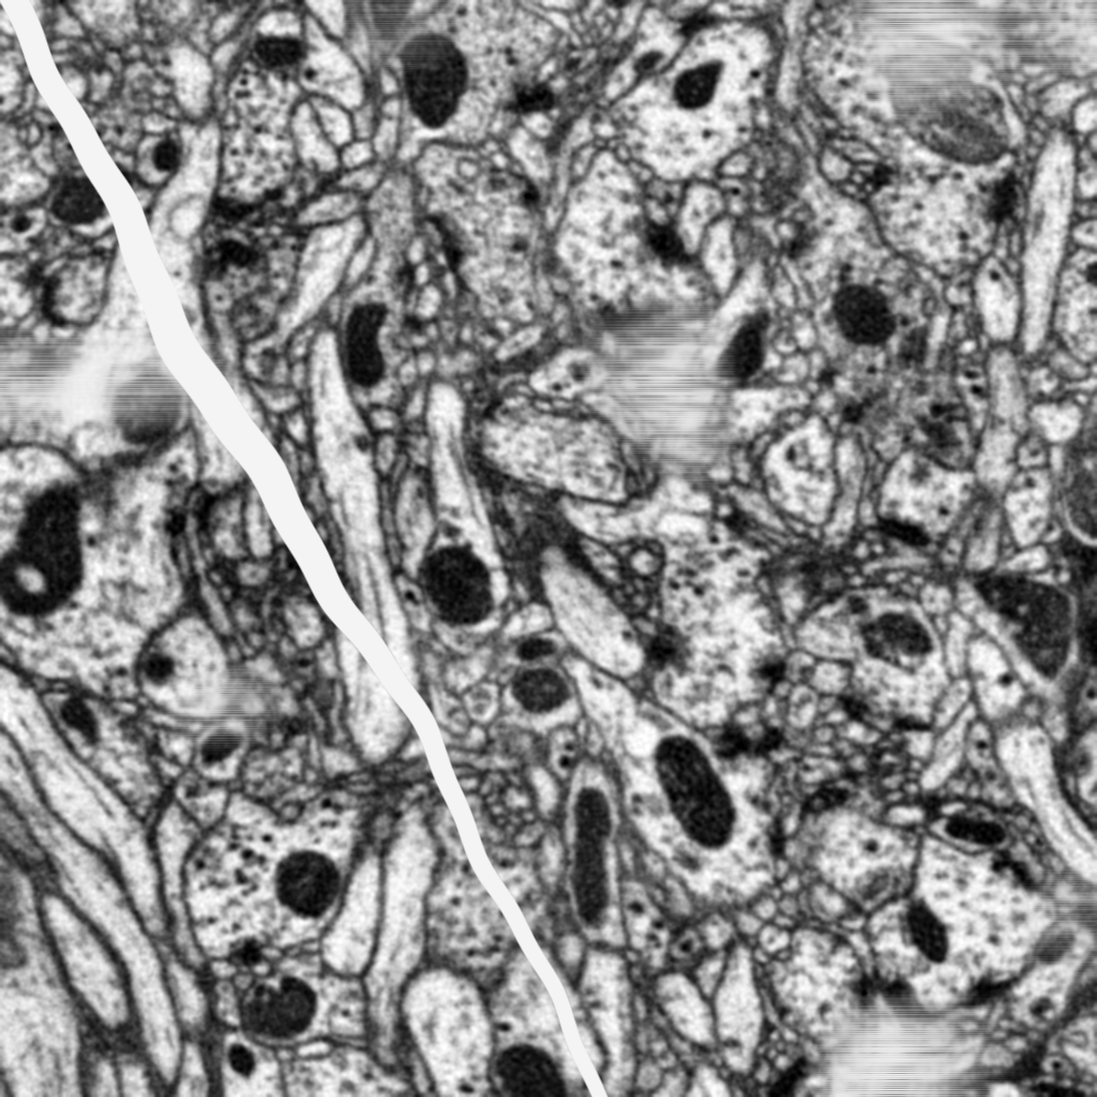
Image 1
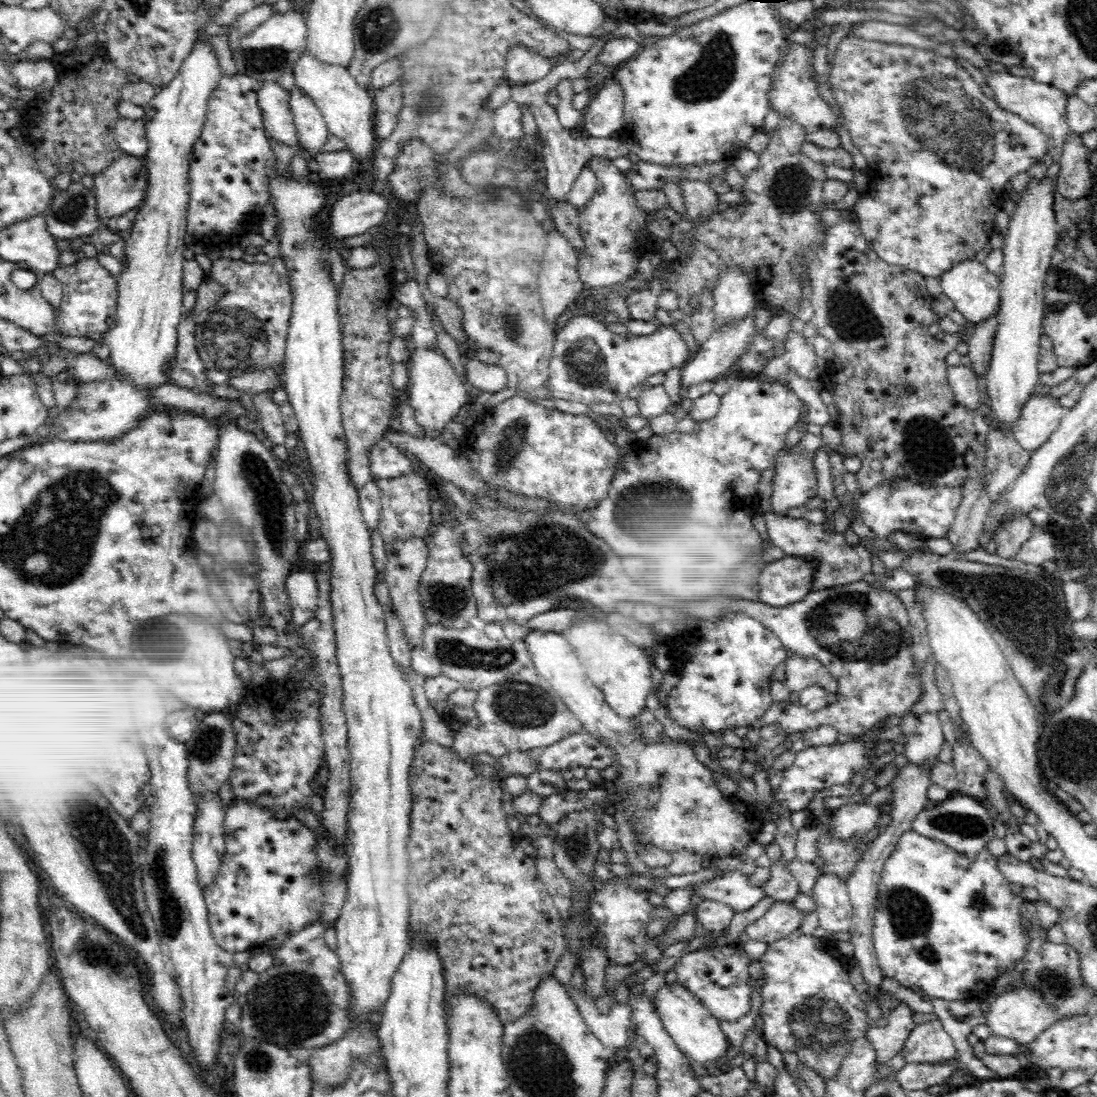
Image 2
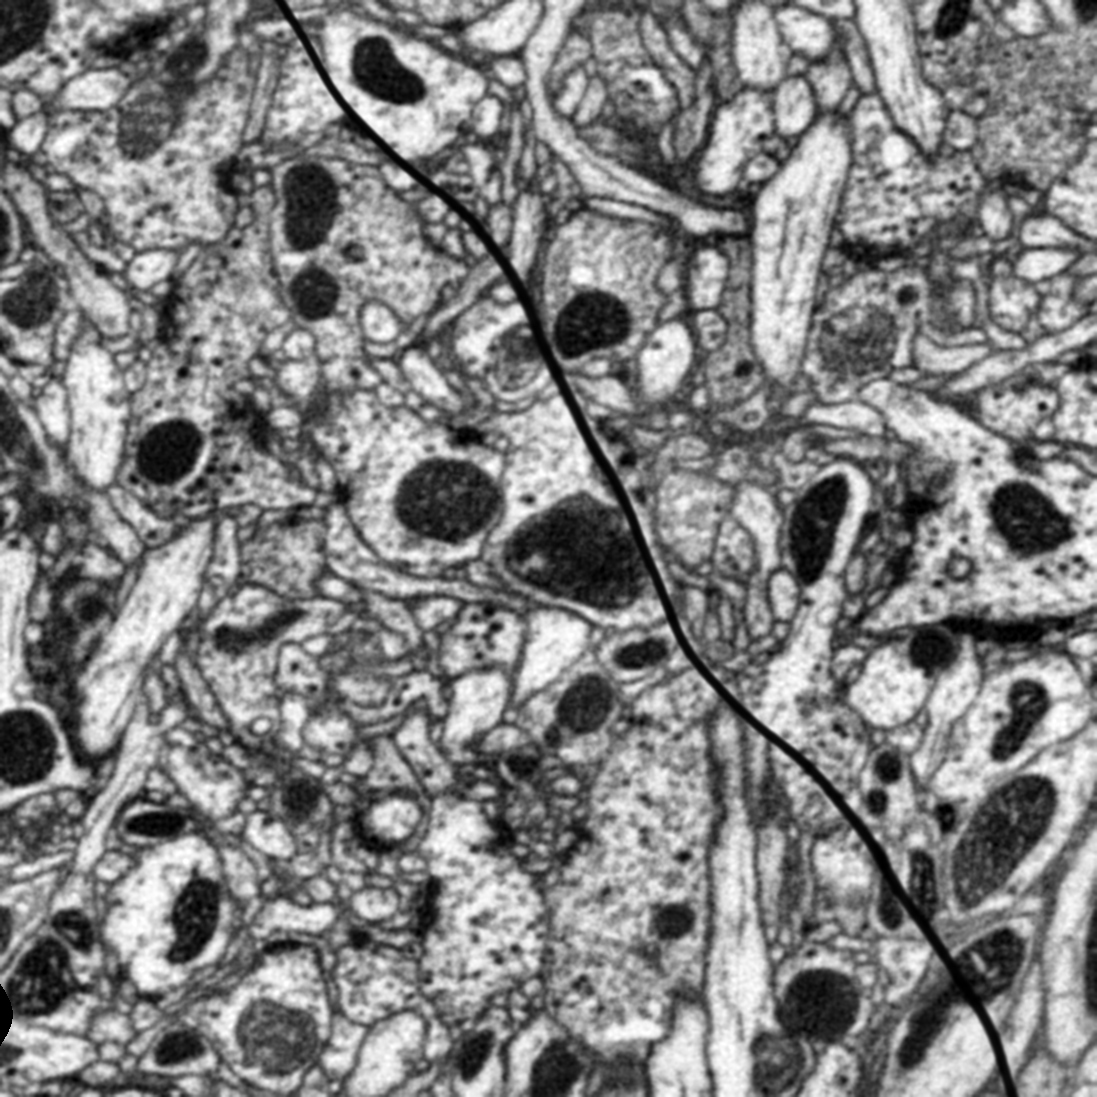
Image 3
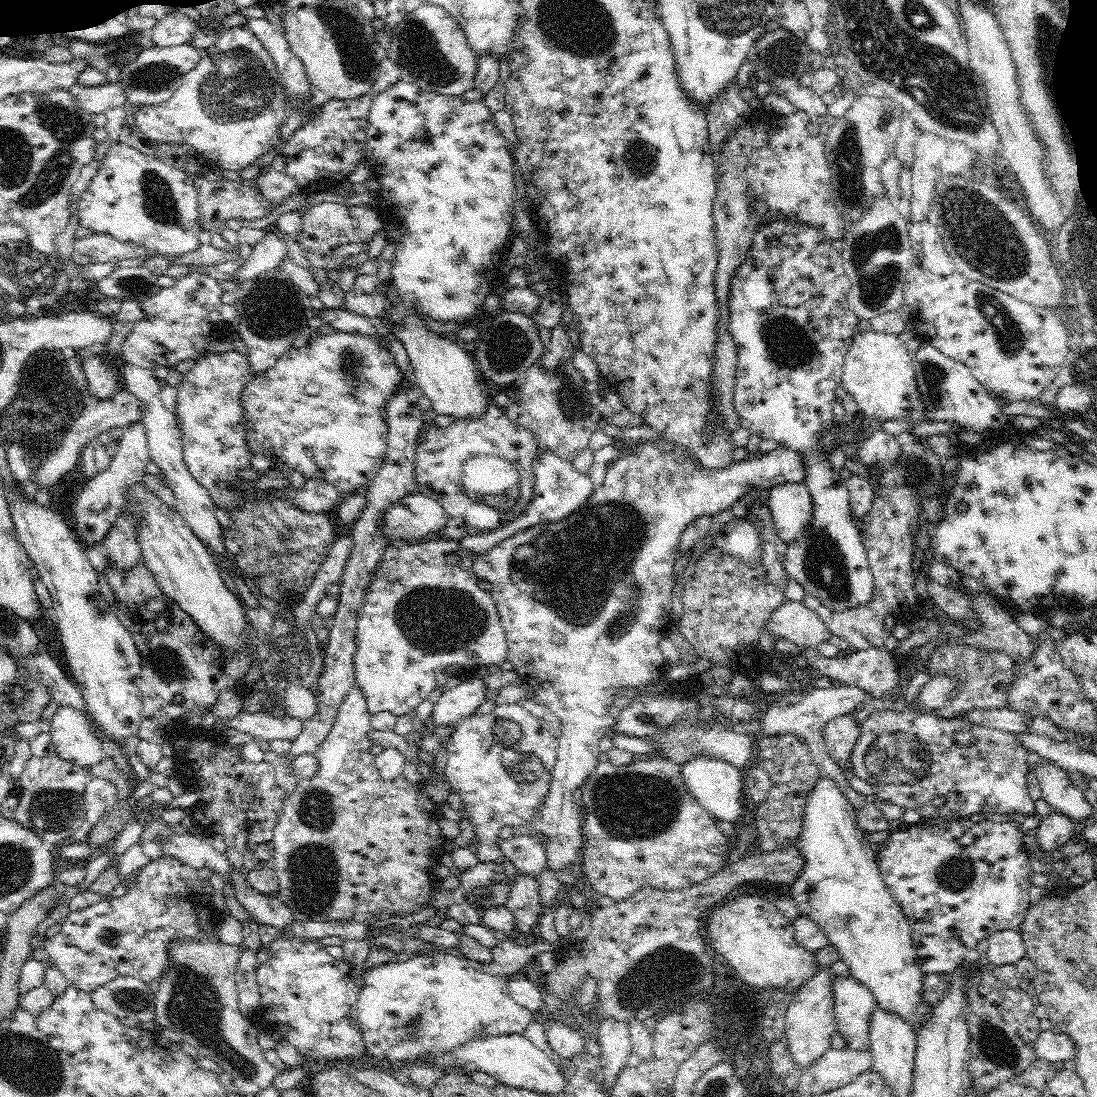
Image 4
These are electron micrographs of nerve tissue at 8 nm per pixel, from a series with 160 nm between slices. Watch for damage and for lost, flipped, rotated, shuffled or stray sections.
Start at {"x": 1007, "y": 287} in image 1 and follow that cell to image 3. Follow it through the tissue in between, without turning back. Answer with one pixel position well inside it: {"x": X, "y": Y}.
{"x": 150, "y": 267}

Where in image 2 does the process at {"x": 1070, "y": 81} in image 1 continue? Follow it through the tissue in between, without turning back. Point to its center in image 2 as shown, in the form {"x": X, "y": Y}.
{"x": 1045, "y": 107}

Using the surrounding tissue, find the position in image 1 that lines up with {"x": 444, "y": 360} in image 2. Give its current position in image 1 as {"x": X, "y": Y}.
{"x": 445, "y": 346}

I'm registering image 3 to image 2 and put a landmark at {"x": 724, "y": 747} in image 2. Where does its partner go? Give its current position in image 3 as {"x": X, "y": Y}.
{"x": 376, "y": 744}

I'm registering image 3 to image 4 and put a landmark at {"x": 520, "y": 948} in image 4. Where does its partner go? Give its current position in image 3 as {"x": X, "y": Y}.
{"x": 490, "y": 162}

